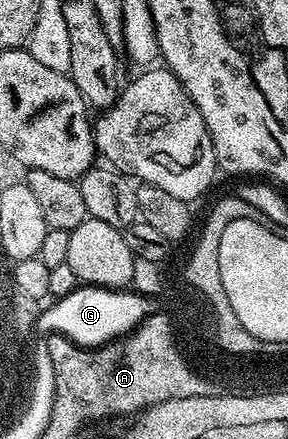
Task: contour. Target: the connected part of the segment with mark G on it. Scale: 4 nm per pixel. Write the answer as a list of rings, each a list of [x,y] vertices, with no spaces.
[[[78,286],[66,295],[57,299],[52,306],[39,313],[36,323],[47,335],[61,334],[71,341],[87,348],[103,345],[115,338],[121,338],[135,330],[145,318],[153,313],[154,304],[151,297],[137,292],[125,292],[120,288],[103,288],[98,286]]]

